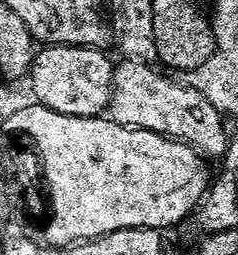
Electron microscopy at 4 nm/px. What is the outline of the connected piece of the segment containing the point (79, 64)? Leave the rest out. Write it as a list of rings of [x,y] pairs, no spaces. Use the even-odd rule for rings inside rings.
[[[50,45],[42,48],[33,61],[31,82],[33,81],[33,93],[37,96],[34,98],[51,111],[59,111],[59,115],[71,115],[72,117],[102,116],[113,101],[113,70],[115,68],[114,62],[109,62],[104,57],[105,55],[99,49],[80,49],[66,45]]]

